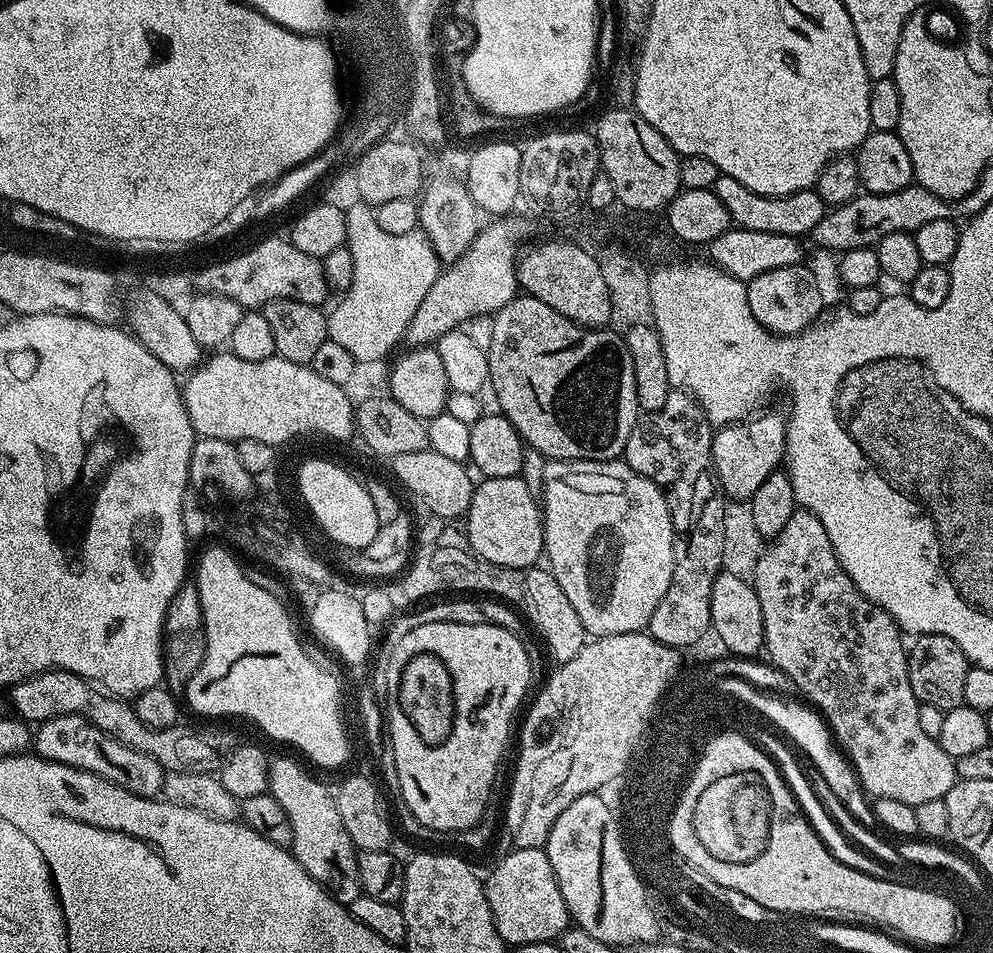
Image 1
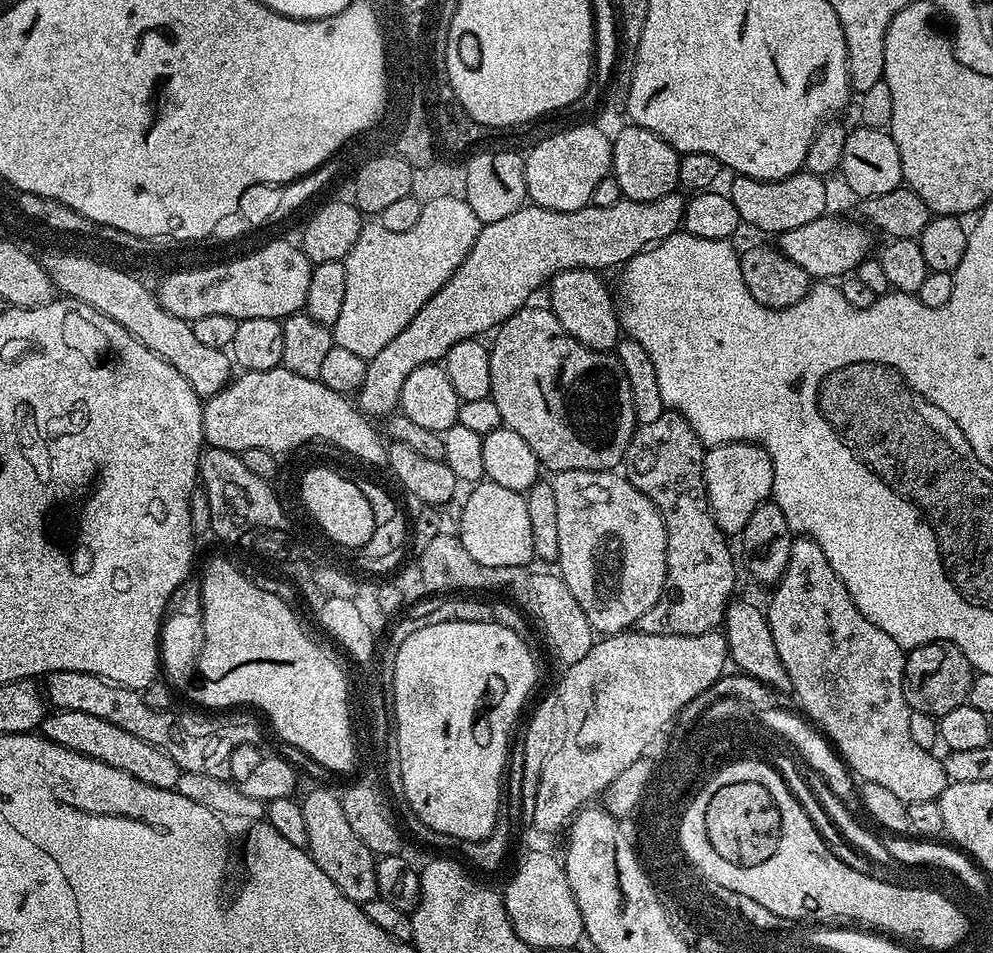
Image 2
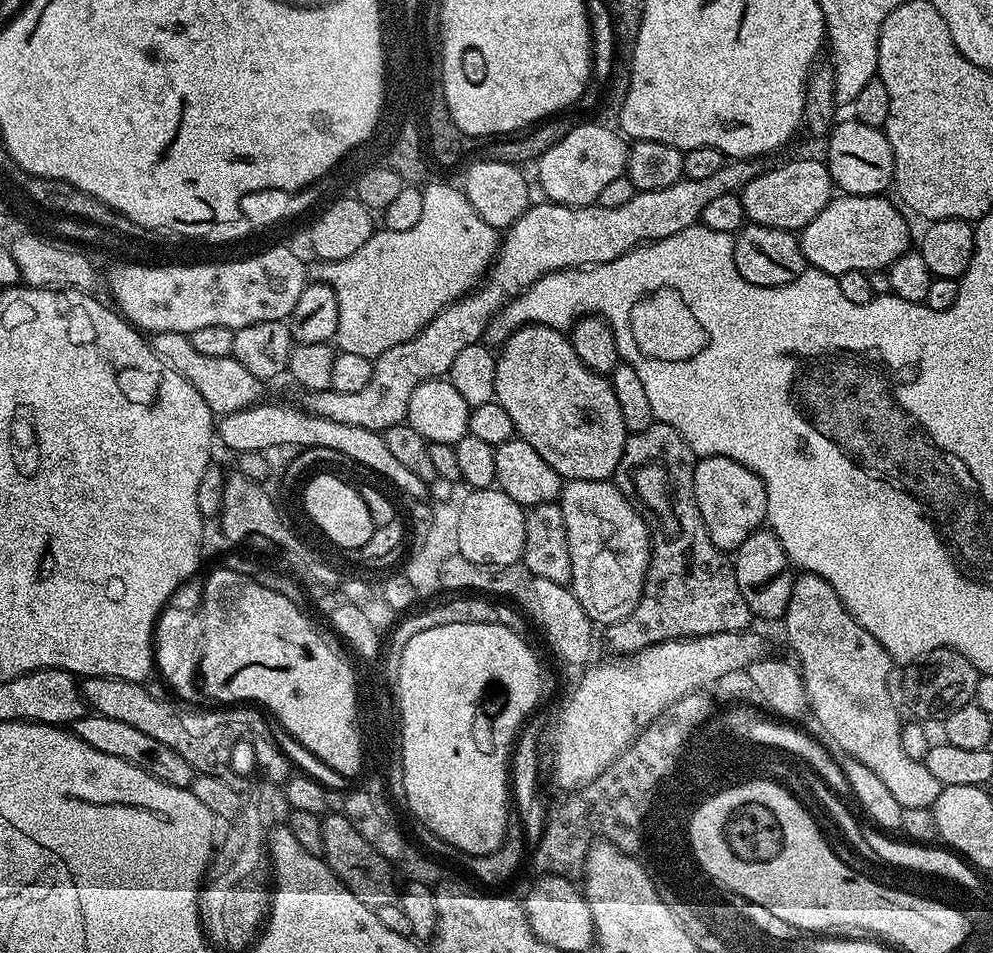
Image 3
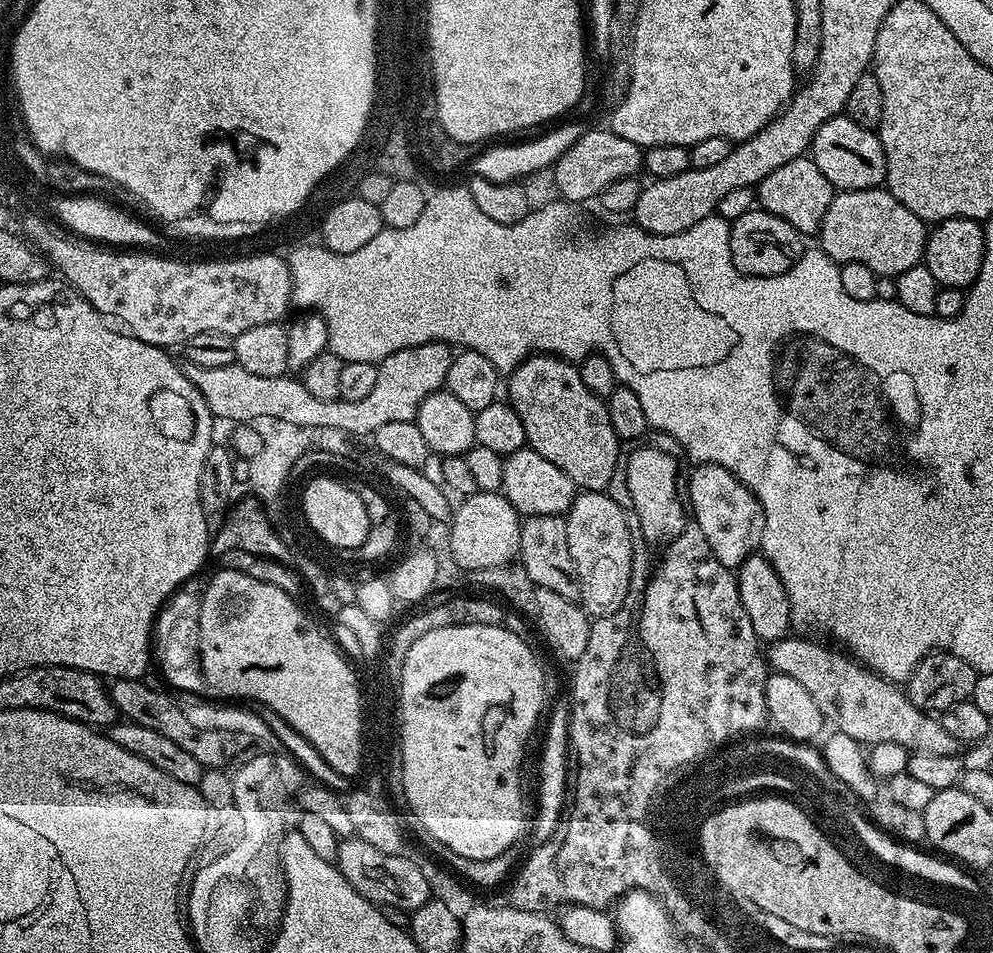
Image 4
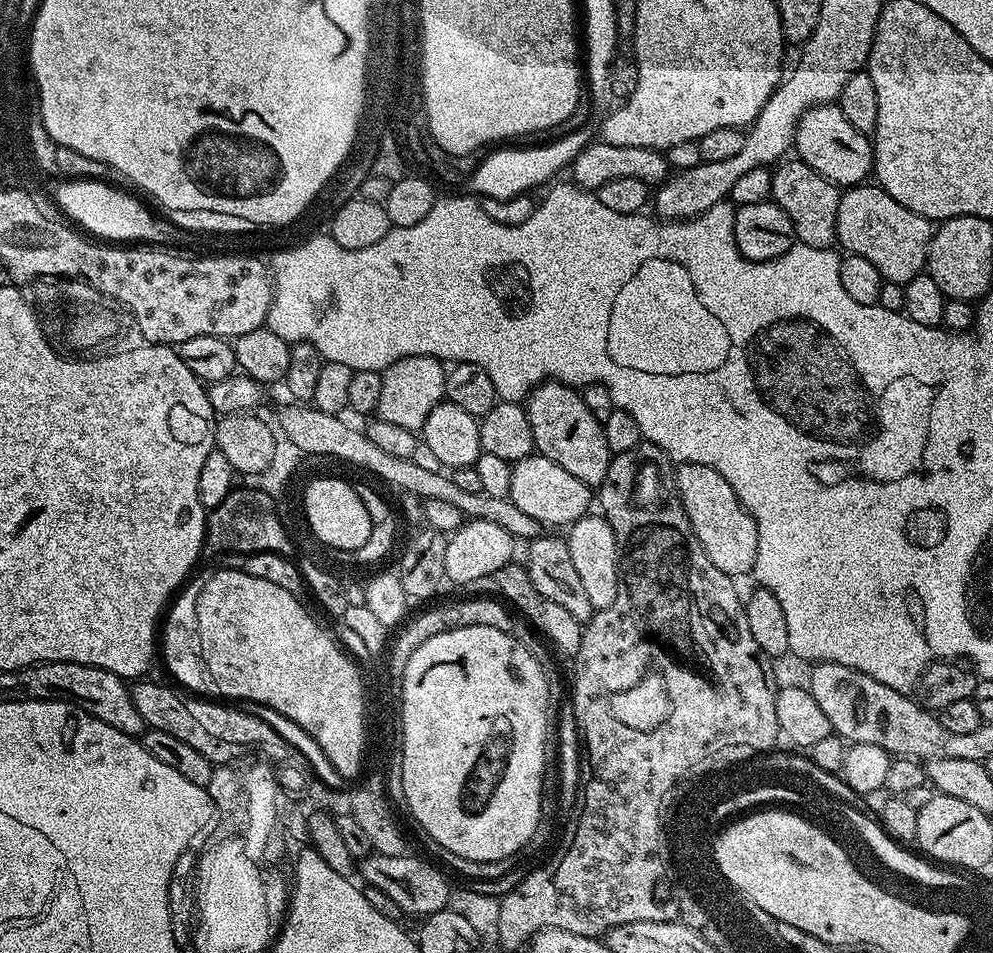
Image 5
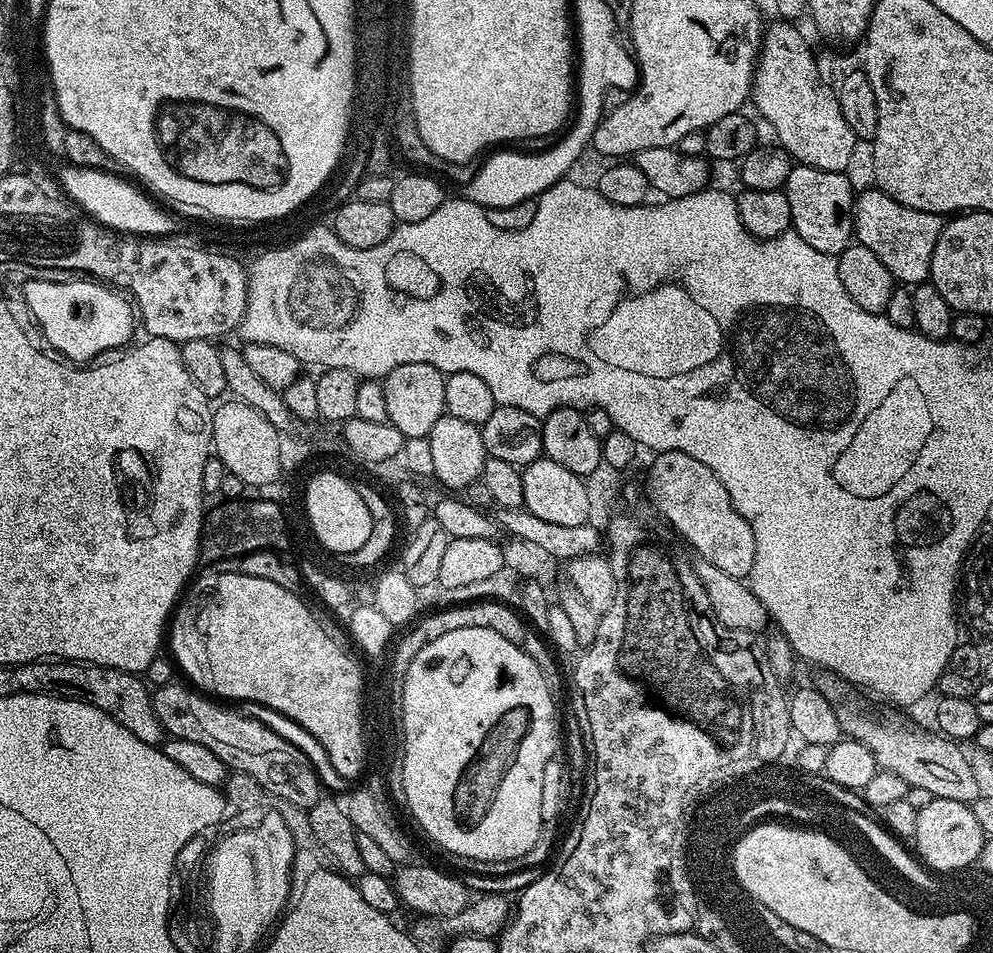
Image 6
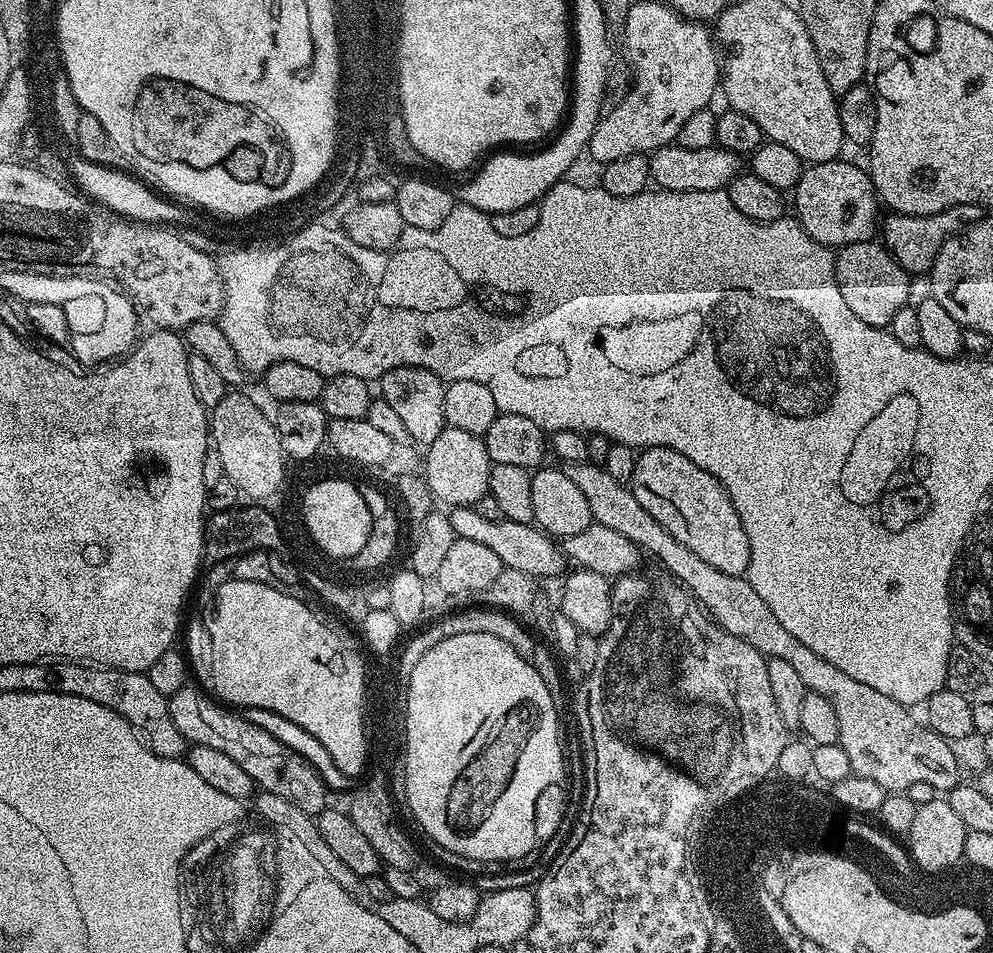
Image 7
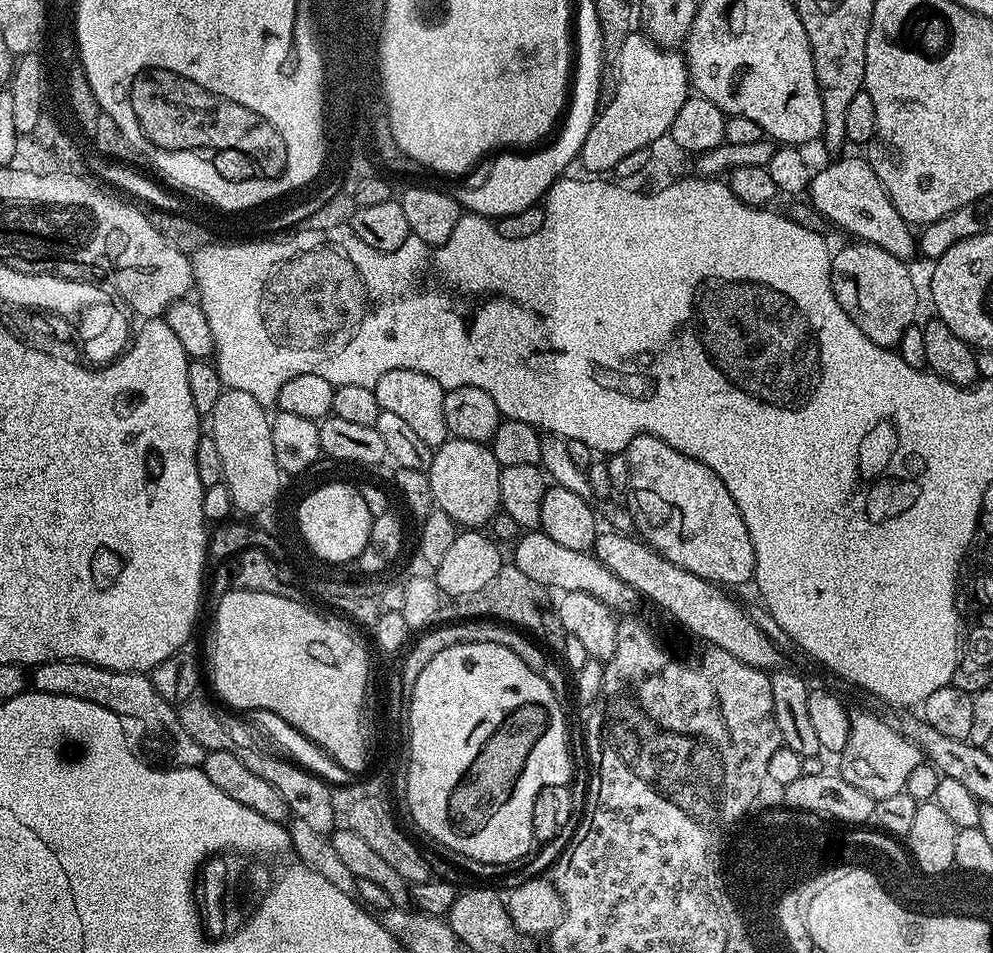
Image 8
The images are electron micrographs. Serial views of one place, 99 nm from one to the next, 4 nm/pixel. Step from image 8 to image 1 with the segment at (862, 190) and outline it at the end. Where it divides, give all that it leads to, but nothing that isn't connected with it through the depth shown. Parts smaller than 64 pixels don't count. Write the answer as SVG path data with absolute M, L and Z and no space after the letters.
M719 176L715 186L716 197L726 206L732 224L746 230L762 230L762 234L786 234L797 238L807 237L822 222L826 211L823 198L812 188L795 192L789 196L763 196L754 194L754 190L746 190L742 182L729 176Z

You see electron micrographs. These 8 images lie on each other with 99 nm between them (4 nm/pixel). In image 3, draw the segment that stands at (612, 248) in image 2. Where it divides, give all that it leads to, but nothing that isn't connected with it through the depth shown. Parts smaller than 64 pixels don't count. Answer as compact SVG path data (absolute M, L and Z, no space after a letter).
M729 159L718 174L711 178L698 178L697 180L679 180L674 186L666 186L666 190L650 190L649 192L637 192L630 202L622 206L610 206L603 208L600 204L588 204L585 208L571 208L565 204L553 204L551 202L533 203L514 222L511 228L503 233L498 244L496 259L487 273L482 286L461 296L452 304L445 304L438 315L424 327L421 332L414 334L406 342L398 346L390 346L382 355L375 357L372 362L372 373L370 382L366 382L362 390L353 390L350 394L341 392L304 392L302 398L303 407L307 411L322 418L330 418L330 422L346 422L346 426L362 426L362 430L374 430L384 433L386 429L395 424L405 423L408 407L410 406L410 394L414 389L427 380L438 380L447 377L450 370L450 362L466 346L481 343L482 337L492 323L494 317L499 313L502 305L509 298L515 298L528 289L535 280L541 280L551 272L561 272L564 268L591 268L594 264L605 264L614 262L622 254L662 238L670 238L670 234L678 234L678 230L686 230L691 224L699 221L702 210L712 199L718 198L727 192L739 193L756 175L762 171L761 165L756 160L734 160Z

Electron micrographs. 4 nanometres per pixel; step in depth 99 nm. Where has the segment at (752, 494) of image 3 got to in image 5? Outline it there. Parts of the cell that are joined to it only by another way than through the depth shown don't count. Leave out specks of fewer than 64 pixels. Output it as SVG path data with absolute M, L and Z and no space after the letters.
M681 464L675 469L674 492L688 515L692 533L706 550L710 562L726 575L739 578L753 571L758 558L758 526L756 520L738 502L738 494L730 490L730 482L710 466Z

